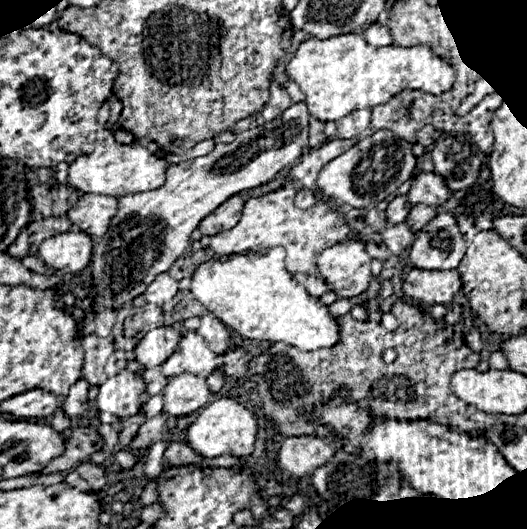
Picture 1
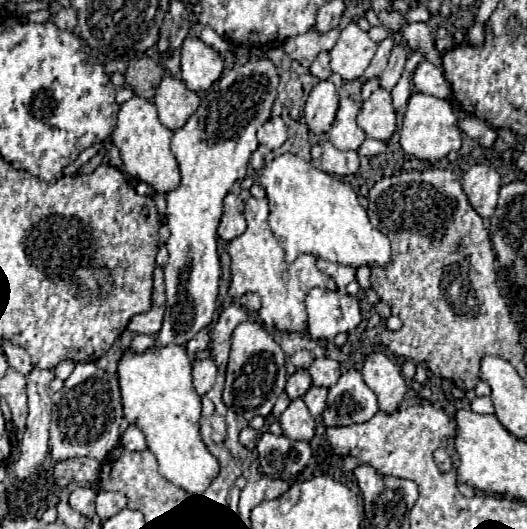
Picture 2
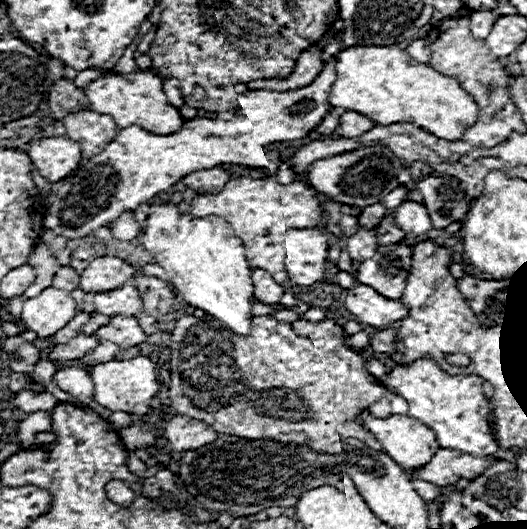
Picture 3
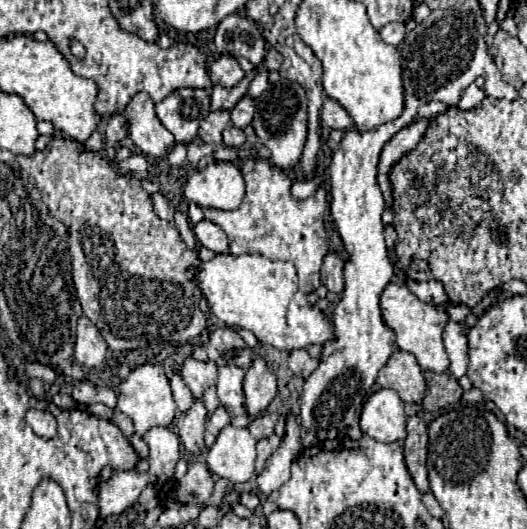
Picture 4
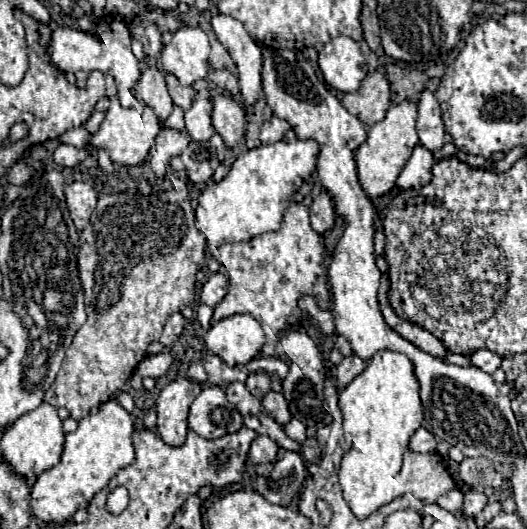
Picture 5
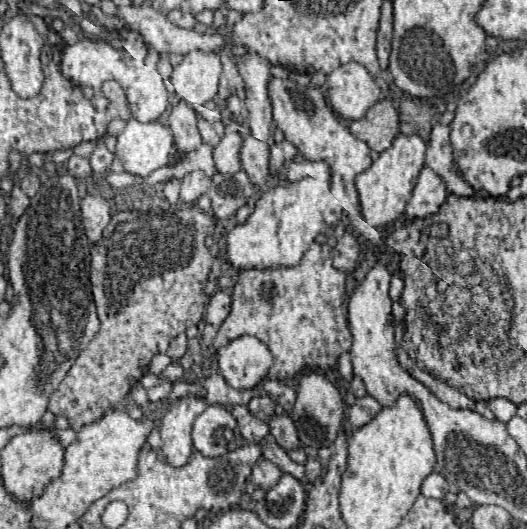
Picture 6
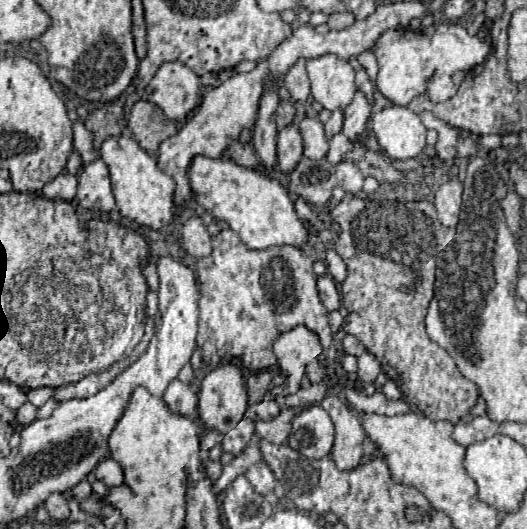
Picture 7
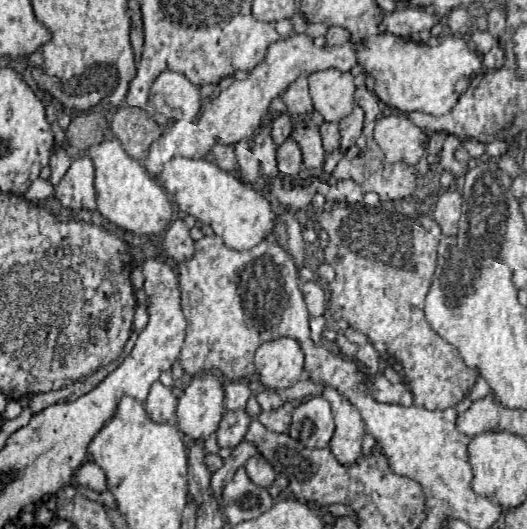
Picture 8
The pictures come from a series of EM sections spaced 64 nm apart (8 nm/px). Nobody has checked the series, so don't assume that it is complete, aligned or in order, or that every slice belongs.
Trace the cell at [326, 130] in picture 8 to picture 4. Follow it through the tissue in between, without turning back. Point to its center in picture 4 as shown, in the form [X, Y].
[220, 417]

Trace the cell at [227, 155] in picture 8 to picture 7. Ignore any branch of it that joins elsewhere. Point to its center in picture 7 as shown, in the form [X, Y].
[241, 153]

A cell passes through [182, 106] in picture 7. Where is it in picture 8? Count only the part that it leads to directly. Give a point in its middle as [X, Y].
[170, 97]

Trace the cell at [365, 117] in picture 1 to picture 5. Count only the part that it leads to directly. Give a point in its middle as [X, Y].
[350, 368]

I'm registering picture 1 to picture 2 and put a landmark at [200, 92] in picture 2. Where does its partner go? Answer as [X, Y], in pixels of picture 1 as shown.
[93, 240]

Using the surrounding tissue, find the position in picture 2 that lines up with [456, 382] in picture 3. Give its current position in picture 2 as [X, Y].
[464, 464]

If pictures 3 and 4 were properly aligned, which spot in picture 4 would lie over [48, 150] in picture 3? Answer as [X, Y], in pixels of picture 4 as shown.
[392, 422]

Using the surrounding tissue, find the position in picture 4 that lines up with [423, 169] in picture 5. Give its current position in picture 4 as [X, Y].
[443, 298]

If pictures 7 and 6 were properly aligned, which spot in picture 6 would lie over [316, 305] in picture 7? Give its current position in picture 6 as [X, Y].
[228, 319]

